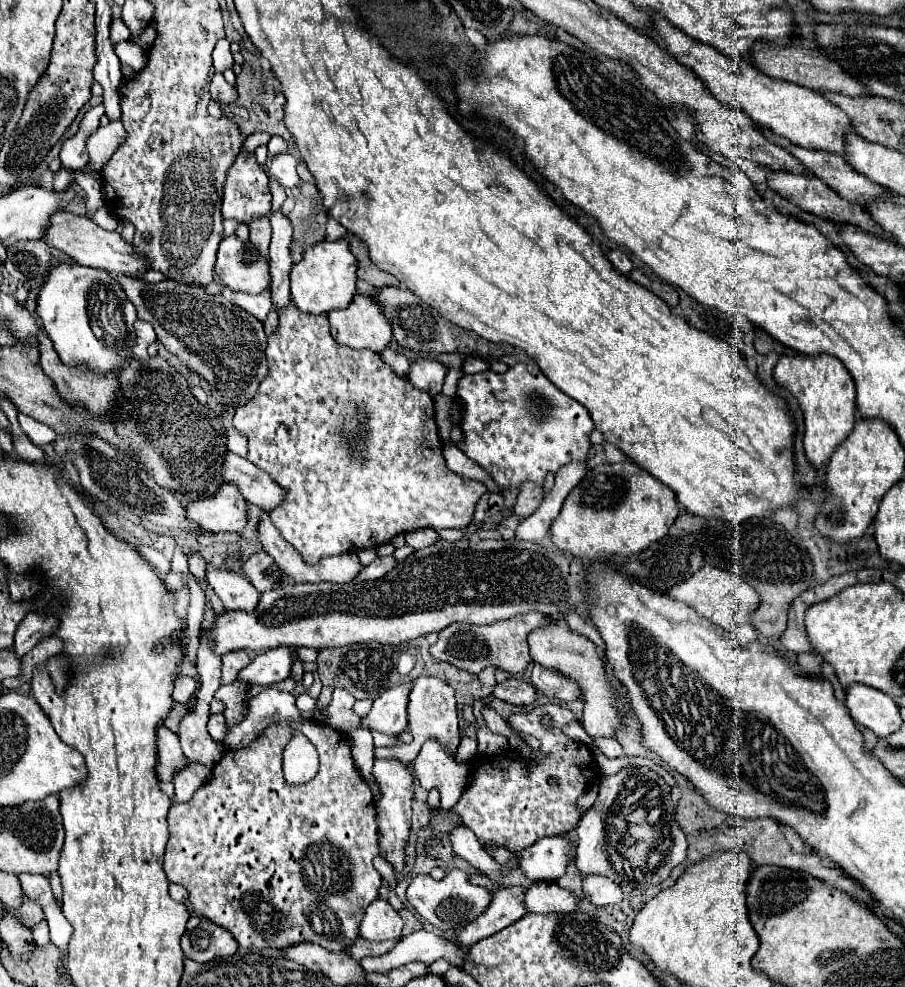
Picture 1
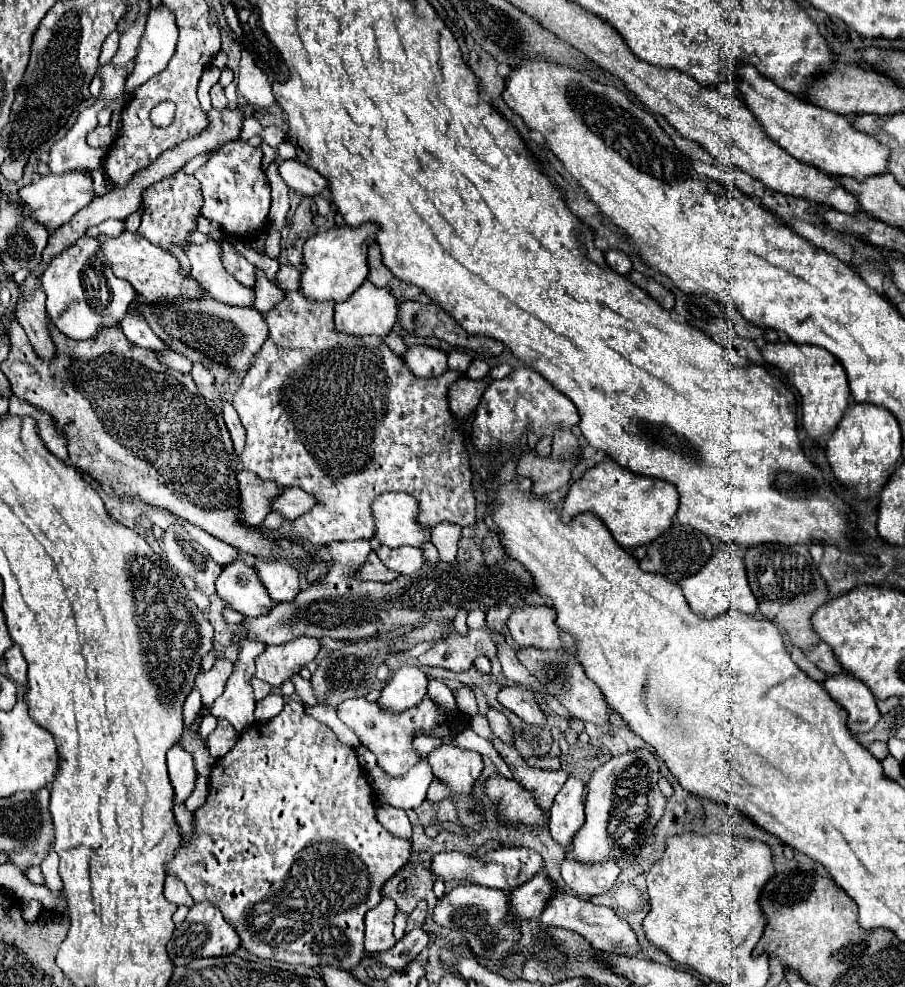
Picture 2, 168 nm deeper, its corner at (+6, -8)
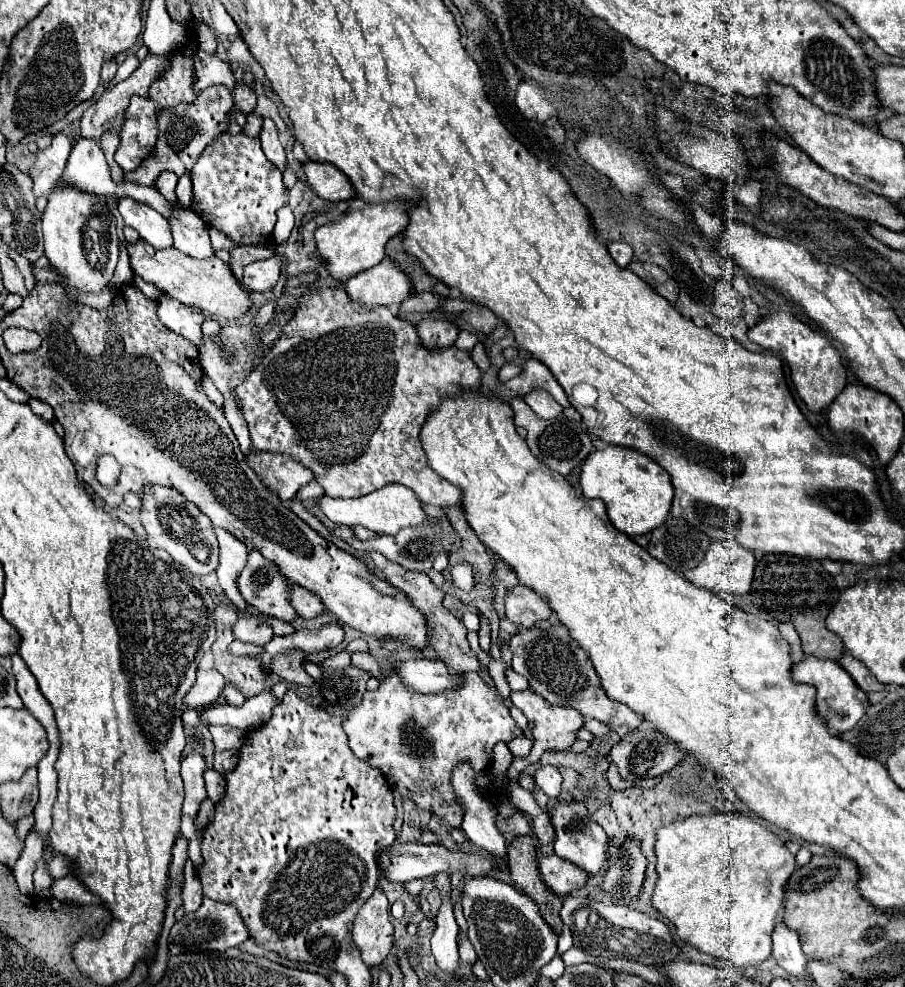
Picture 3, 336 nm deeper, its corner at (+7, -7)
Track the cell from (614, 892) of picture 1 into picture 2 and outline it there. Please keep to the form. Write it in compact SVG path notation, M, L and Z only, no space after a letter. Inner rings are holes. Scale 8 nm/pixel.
M566 858L562 862L562 878L564 882L584 900L590 900L592 896L608 892L620 874L620 868L614 862L606 864L594 864L590 868L578 864L572 858Z

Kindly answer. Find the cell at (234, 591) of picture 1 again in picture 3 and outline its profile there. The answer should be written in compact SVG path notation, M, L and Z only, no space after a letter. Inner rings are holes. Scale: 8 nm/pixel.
M249 551L249 561L241 571L237 585L245 601L263 615L281 621L293 621L299 617L291 605L291 587L287 577L259 551Z

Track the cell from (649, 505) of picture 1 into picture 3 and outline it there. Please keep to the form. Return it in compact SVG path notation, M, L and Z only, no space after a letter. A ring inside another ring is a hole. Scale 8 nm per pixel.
M619 445L597 449L585 459L581 467L581 487L583 497L603 499L613 525L631 537L651 533L653 527L659 527L667 519L673 501L673 485L667 471L651 457Z

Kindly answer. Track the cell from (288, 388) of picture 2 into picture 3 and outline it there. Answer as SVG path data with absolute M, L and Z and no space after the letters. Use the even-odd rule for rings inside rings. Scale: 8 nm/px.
M317 289L317 291L307 293L307 295L303 295L299 299L299 311L295 313L295 317L283 327L281 337L273 343L273 347L265 353L261 363L237 387L235 393L239 397L239 405L243 409L247 425L249 425L251 441L253 441L255 451L287 453L293 459L305 463L315 473L315 481L319 481L325 487L325 495L339 497L339 499L351 499L351 497L367 495L367 493L371 493L375 489L381 489L381 487L385 487L389 483L399 483L399 485L409 487L417 495L417 499L421 499L423 503L431 503L431 505L443 507L443 505L459 505L461 503L461 489L457 489L449 481L441 479L429 467L429 463L425 459L425 451L423 451L423 447L419 443L419 429L421 429L421 423L425 423L425 419L431 413L431 409L435 409L437 403L445 395L457 395L461 391L461 385L467 385L469 389L475 389L479 385L479 381L481 381L481 371L473 363L471 351L457 349L455 345L451 345L447 349L427 349L419 341L417 327L411 321L393 315L387 307L375 307L375 309L369 311L369 309L363 309L361 305L353 303L343 289Z

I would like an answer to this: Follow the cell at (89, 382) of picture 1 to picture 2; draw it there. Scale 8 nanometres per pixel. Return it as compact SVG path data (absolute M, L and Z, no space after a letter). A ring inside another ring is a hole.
M42 290L30 296L30 300L20 298L18 300L18 322L26 330L26 336L30 344L34 346L36 356L50 362L56 356L56 344L52 342L52 334L48 330L44 300L46 296L42 296Z

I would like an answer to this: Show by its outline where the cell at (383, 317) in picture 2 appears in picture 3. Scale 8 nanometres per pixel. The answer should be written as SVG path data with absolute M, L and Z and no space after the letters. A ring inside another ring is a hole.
M383 259L379 265L367 269L367 271L361 271L357 275L353 275L349 281L347 281L347 293L353 301L361 301L365 305L365 309L375 309L377 305L395 305L395 303L401 303L405 297L411 295L411 279L407 277L407 273L403 273L397 263L393 263L391 259Z

